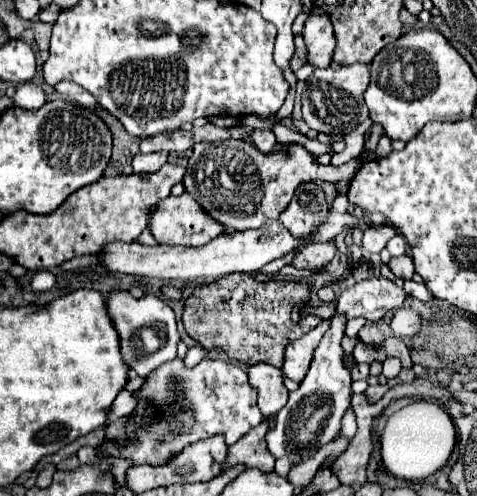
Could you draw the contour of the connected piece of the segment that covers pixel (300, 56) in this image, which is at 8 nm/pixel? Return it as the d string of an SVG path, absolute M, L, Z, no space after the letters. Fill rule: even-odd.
M300 34L294 36L294 42L296 42L296 52L294 52L292 60L290 60L290 66L296 72L300 66L306 64L306 44L304 44L304 38Z

